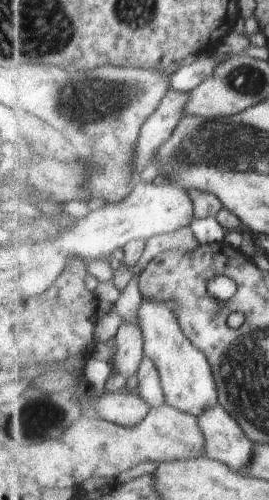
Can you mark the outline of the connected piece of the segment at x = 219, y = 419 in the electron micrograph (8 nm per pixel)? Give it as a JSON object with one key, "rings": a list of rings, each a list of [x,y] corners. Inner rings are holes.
{"rings":[[[219,402],[198,417],[205,436],[205,456],[243,472],[253,455],[253,441],[240,423]]]}

